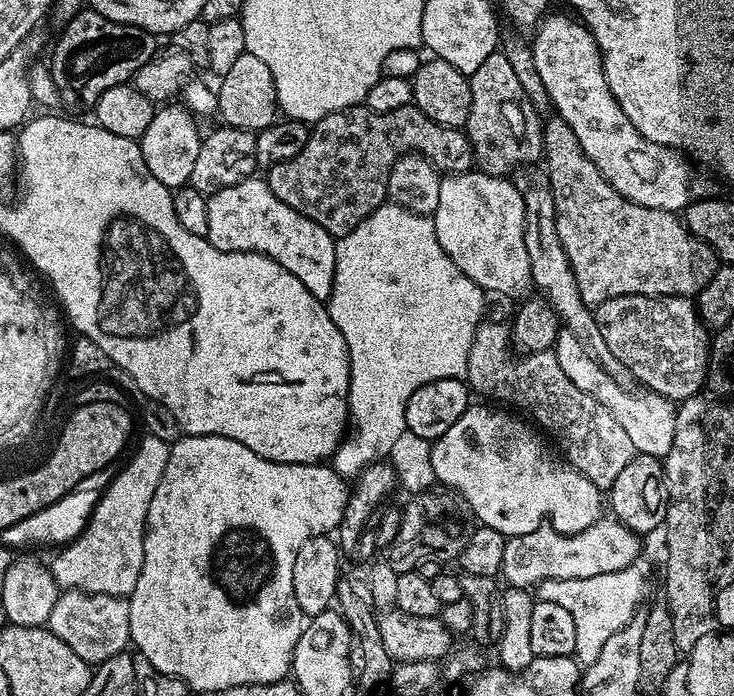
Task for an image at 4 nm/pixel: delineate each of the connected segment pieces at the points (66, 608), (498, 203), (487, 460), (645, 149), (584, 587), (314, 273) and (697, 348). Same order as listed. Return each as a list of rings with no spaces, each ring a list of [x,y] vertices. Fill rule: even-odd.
[[[64,590],[59,593],[54,610],[51,611],[46,627],[78,658],[82,658],[88,665],[95,666],[106,658],[114,658],[114,654],[125,651],[129,647],[130,634],[130,606],[128,600],[122,596],[107,596],[93,592],[78,592]]]
[[[479,170],[445,175],[438,190],[438,206],[430,219],[442,250],[446,250],[454,264],[478,287],[483,288],[485,293],[497,292],[500,296],[520,296],[519,298],[529,295],[533,283],[530,258],[526,255],[526,210],[522,206],[522,194],[518,194],[511,179],[491,176]]]
[[[484,402],[476,403],[465,410],[462,418],[458,418],[458,422],[454,422],[454,426],[450,426],[450,430],[442,434],[442,438],[431,441],[431,447],[436,480],[440,484],[444,483],[445,489],[466,498],[477,521],[483,527],[498,530],[507,538],[518,534],[530,534],[538,530],[545,522],[550,522],[554,530],[572,536],[575,532],[594,526],[594,522],[601,519],[602,490],[594,486],[590,478],[583,476],[567,460],[557,455],[551,447],[550,449],[544,448],[545,437],[527,419],[500,406],[489,406]]]
[[[545,15],[544,19],[536,25],[534,29],[536,37],[531,37],[530,40],[535,69],[542,78],[542,83],[549,94],[549,102],[558,113],[559,119],[566,121],[570,130],[574,130],[574,138],[578,138],[582,150],[590,158],[590,162],[598,166],[606,182],[610,182],[610,186],[614,186],[614,190],[618,190],[622,198],[630,202],[638,202],[638,206],[650,206],[654,210],[666,210],[677,214],[683,213],[693,200],[707,200],[715,197],[717,181],[707,171],[695,172],[692,169],[693,161],[685,153],[647,140],[638,132],[634,122],[630,122],[630,118],[622,114],[622,106],[618,106],[614,94],[610,94],[610,86],[606,82],[600,57],[600,48],[594,42],[588,28],[571,15],[568,15],[569,17],[552,15]]]
[[[634,563],[610,574],[594,574],[594,578],[544,580],[535,585],[534,592],[539,599],[555,602],[574,618],[574,656],[581,665],[587,666],[597,661],[602,654],[602,646],[606,646],[606,642],[641,611],[644,572],[640,567],[639,563]]]
[[[249,178],[238,182],[234,186],[226,186],[222,190],[212,193],[208,197],[208,209],[206,210],[206,226],[208,227],[207,240],[212,243],[218,250],[226,250],[227,252],[257,252],[263,256],[274,258],[274,262],[278,262],[278,266],[286,266],[286,270],[290,270],[290,274],[294,274],[298,278],[298,282],[302,282],[302,286],[306,286],[306,290],[310,290],[310,294],[314,294],[314,298],[327,301],[332,293],[334,286],[334,258],[336,257],[336,240],[326,230],[322,230],[322,226],[318,226],[318,222],[314,222],[310,218],[306,218],[306,214],[302,214],[298,210],[294,210],[290,206],[286,206],[286,202],[282,202],[282,198],[274,198],[274,190],[270,190],[267,179]]]
[[[619,296],[595,305],[594,311],[598,330],[602,330],[610,354],[622,362],[629,377],[637,376],[647,391],[679,402],[697,395],[705,387],[710,332],[700,319],[697,305],[689,297]]]

